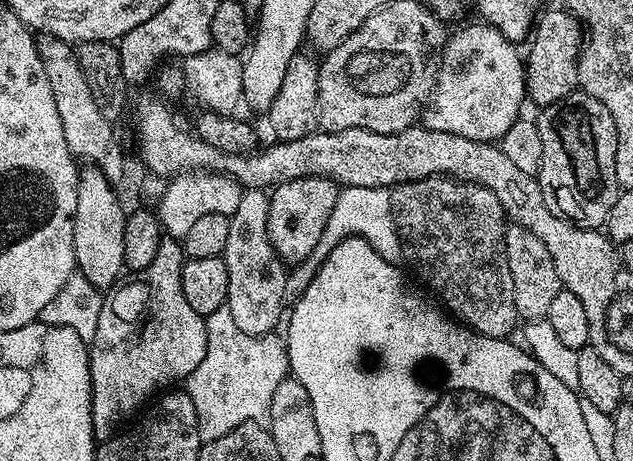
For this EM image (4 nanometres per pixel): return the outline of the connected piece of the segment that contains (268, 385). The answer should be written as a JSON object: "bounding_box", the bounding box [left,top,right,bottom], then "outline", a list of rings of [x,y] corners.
{"bounding_box":[183,307,289,442],"outline":[[[227,307],[206,317],[205,326],[207,355],[203,355],[203,363],[183,382],[184,392],[189,393],[191,403],[195,403],[202,442],[219,439],[248,421],[264,422],[269,416],[271,399],[275,399],[275,387],[282,385],[289,373],[285,343],[276,332],[262,337],[247,335],[247,331],[241,330],[235,319],[231,319]]]}

